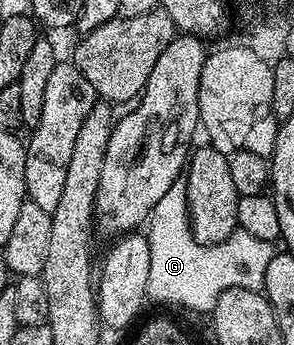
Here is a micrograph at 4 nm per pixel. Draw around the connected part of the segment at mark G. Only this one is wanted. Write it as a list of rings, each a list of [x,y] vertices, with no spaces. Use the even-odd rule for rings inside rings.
[[[184,177],[177,178],[171,188],[155,204],[147,219],[147,237],[151,244],[151,277],[147,279],[149,298],[198,310],[208,315],[215,308],[219,296],[231,288],[261,290],[265,285],[267,264],[275,253],[274,243],[247,236],[241,229],[234,230],[227,240],[214,246],[204,246],[193,239],[189,227],[189,209]]]

